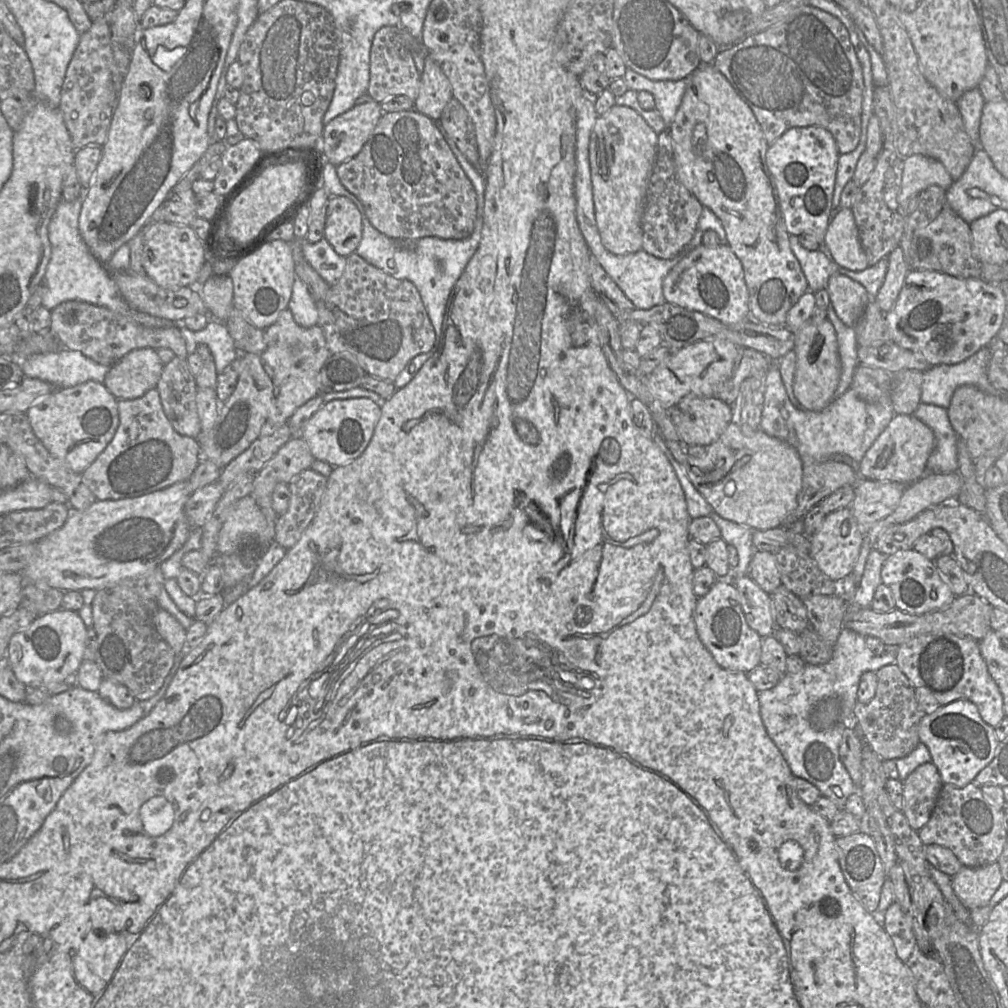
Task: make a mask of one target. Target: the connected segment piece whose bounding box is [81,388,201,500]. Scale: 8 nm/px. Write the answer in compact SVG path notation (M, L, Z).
M157 389L148 390L139 398L120 399L117 407L119 425L112 440L81 473L83 483L90 489L96 500L138 497L188 480L201 460L200 444L196 439L180 435L173 429L163 411Z

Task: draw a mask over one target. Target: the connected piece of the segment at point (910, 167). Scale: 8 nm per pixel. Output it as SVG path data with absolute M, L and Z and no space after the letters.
M914 154L904 159L900 190L897 197L899 207L896 211L905 216L905 205L910 197L931 185L937 185L947 191L954 179L944 165L933 158Z

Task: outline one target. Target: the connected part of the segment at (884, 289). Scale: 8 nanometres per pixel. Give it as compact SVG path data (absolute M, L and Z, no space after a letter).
M900 245L889 253L887 259L888 268L884 282L877 295L872 297L884 312L890 311L895 305L910 271Z

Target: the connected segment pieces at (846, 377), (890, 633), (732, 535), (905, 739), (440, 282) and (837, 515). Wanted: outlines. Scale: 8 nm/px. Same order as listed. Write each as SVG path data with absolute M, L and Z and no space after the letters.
M828 306L827 319L832 323L837 337L841 372L835 397L845 393L851 386L853 373L859 365L857 355L857 339L854 327L845 325L837 316L835 310Z
M974 593L956 596L946 607L925 614L909 614L896 608L888 612L879 612L871 607L862 608L854 603L847 603L844 598L842 626L864 637L877 637L885 645L900 646L913 637L926 633L950 633L980 641L991 629L990 615L992 608L989 603Z
M713 511L709 516L719 527L721 532L720 537L727 545L730 544L734 546L738 551L738 565L731 569L732 582L733 578L749 575L749 564L755 552L752 543L752 534L754 530L745 525L725 519L715 511Z
M896 663L881 667L875 674L877 678L875 695L865 704L857 701L853 708L854 719L860 727L865 746L871 748L882 760L896 760L908 755L920 743L919 726L926 713L919 707L915 687Z
M440 123L439 129L447 139L453 153L471 181L477 195L477 217L475 227L472 234L465 239L442 239L434 236L427 236L419 239L399 239L389 237L377 230L371 224L363 203L341 183L337 174L337 167L333 163L324 160L321 180L321 185L328 191L330 196L346 196L351 199L359 209L363 222L363 232L362 239L355 252L368 263L376 266L385 273L398 279L407 279L416 286L435 329L436 347L442 336L444 315L451 292L468 262L476 252L481 240L485 193L484 174L467 160Z
M850 507L841 508L827 514L820 528L810 538L810 555L818 568L831 580L838 583L849 575L860 553L864 534Z

